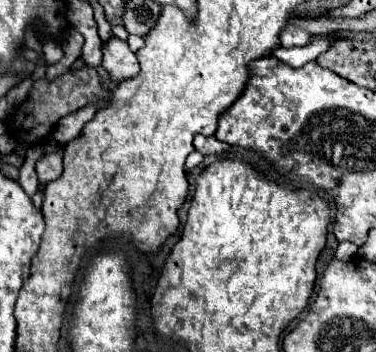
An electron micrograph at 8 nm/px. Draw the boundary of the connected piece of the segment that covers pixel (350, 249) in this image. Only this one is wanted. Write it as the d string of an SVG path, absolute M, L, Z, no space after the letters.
M341 242L339 243L339 247L337 247L337 251L335 251L335 257L342 261L349 261L356 257L358 252L358 247L351 242Z

